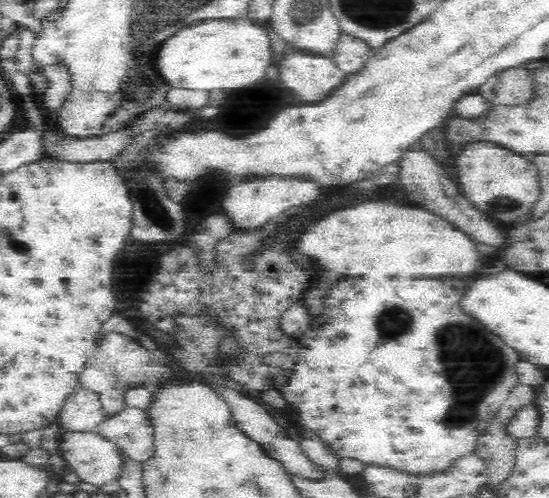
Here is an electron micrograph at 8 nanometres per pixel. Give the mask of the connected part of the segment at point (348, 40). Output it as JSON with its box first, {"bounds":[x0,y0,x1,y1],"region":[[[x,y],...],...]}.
{"bounds":[332,34,373,76],"region":[[[342,34],[332,60],[340,71],[349,76],[356,75],[366,67],[373,53],[369,47],[365,46],[365,43]]]}

